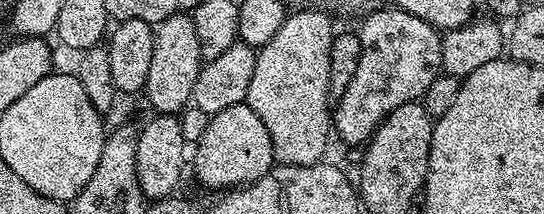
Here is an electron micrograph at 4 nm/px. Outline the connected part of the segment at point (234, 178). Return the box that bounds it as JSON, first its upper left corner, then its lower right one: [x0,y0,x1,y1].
[194,102,276,190]

